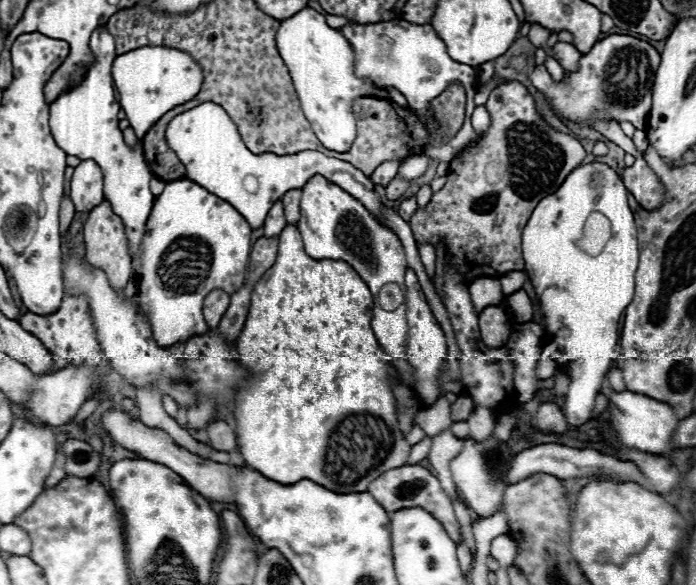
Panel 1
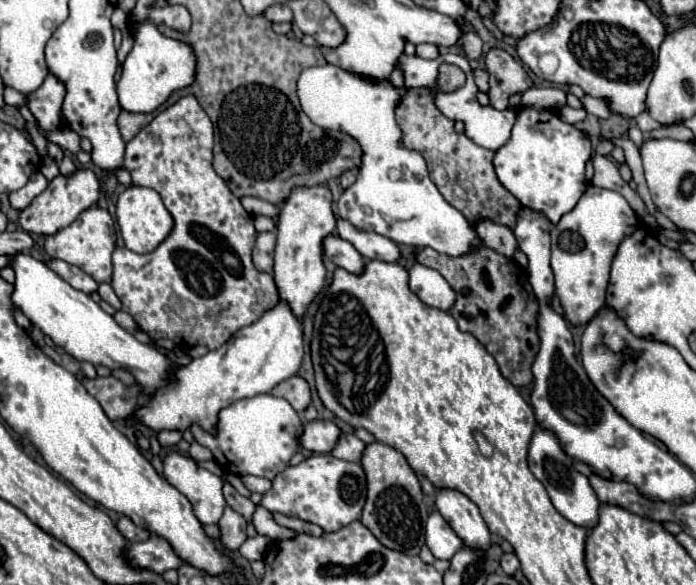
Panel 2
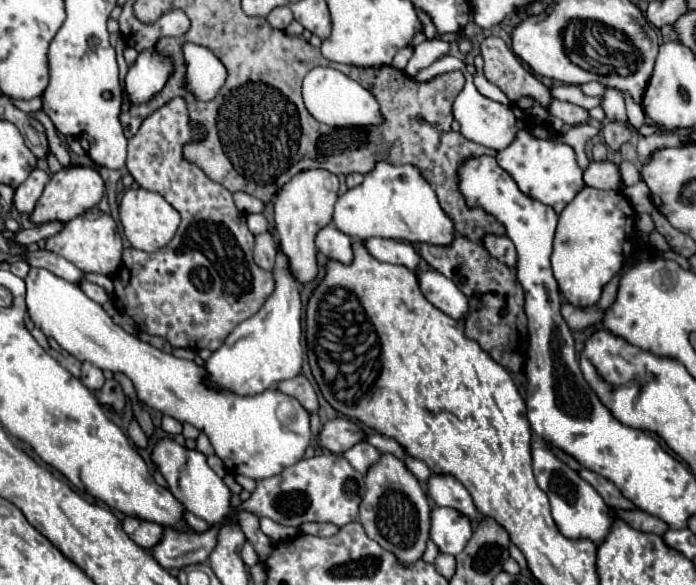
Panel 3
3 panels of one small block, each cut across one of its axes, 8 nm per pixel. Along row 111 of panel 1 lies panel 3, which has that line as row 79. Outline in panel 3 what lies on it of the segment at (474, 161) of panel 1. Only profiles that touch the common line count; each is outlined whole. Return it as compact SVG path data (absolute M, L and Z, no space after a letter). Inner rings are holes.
M490 36L480 44L484 58L484 76L498 86L510 102L516 102L520 96L532 96L542 106L552 102L550 88L544 86L516 54L504 44L502 38Z

